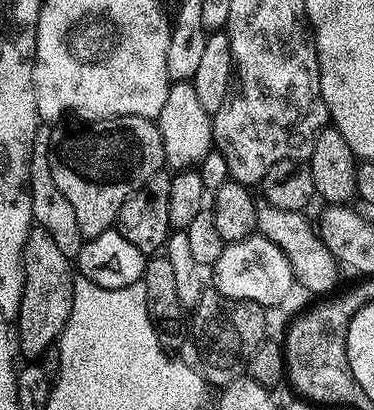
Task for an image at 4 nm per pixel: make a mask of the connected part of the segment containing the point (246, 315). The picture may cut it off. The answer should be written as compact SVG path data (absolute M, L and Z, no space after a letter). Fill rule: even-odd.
M215 287L204 290L196 307L190 313L193 337L191 340L202 357L204 353L204 361L208 364L206 381L209 386L223 387L247 374L250 355L254 355L254 351L266 339L264 328L267 327L268 321L264 318L264 313L265 306L253 301L230 299L218 292Z

